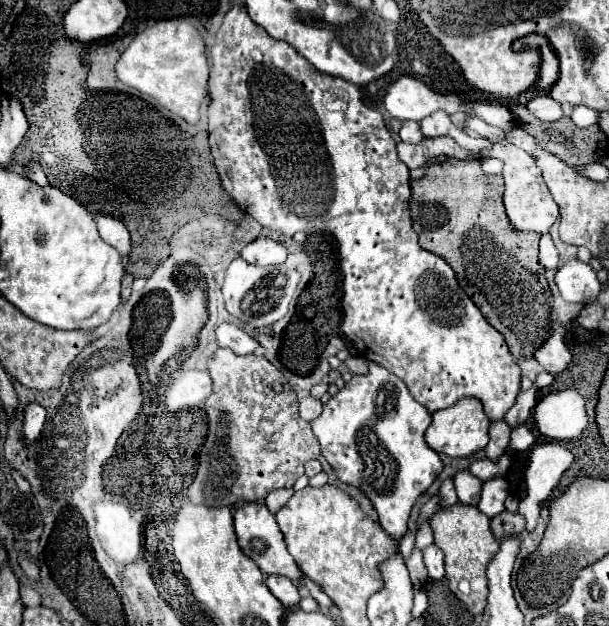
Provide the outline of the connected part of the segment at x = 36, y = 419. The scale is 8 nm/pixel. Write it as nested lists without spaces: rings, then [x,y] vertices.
[[[29,403],[25,405],[25,417],[23,417],[23,431],[21,431],[21,441],[25,447],[29,447],[37,435],[41,433],[41,427],[45,423],[45,409],[39,403]]]

